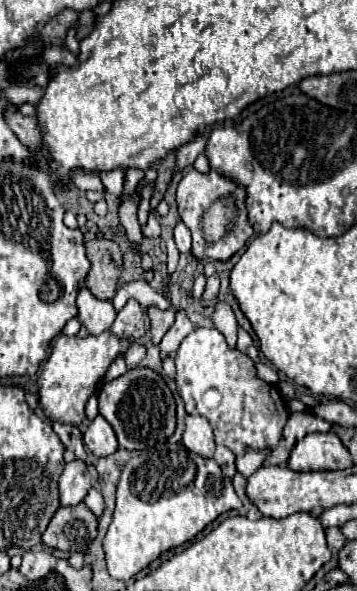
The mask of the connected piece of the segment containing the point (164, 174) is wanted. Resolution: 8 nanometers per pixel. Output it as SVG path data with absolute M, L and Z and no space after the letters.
M175 152L169 154L167 158L163 158L157 166L157 180L155 180L155 190L153 190L153 196L151 196L151 210L155 210L157 204L163 200L167 186L171 182L173 170L175 170Z

